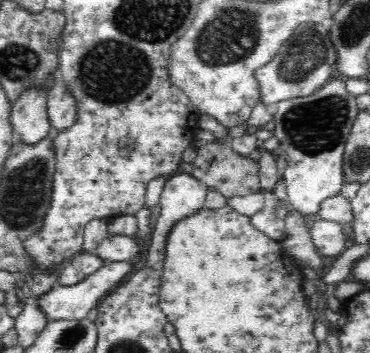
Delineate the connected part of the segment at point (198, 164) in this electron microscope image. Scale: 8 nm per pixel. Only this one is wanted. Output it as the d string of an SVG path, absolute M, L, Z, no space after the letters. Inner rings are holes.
M208 142L208 144L201 145L196 151L196 158L192 164L194 165L192 175L198 180L202 180L208 189L216 191L226 198L246 196L246 194L261 190L258 163L250 157L236 152L230 143Z

